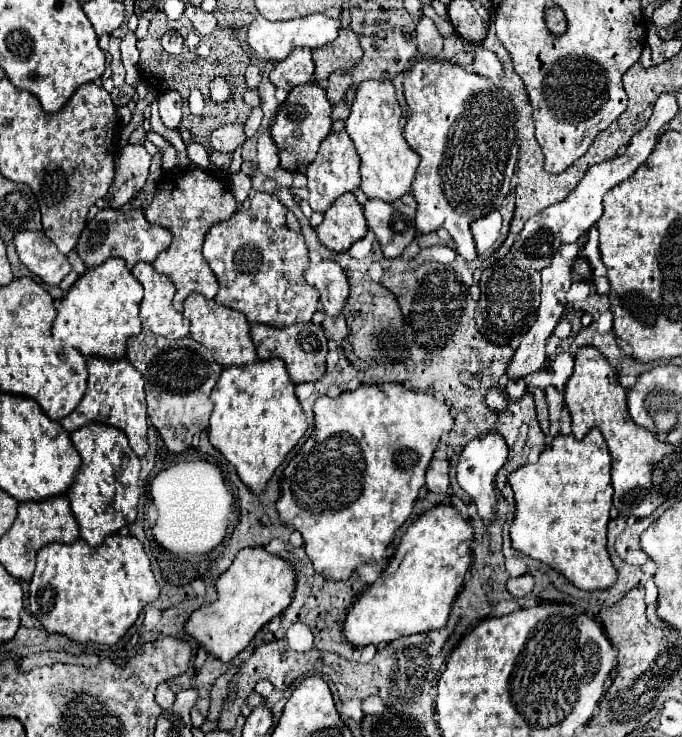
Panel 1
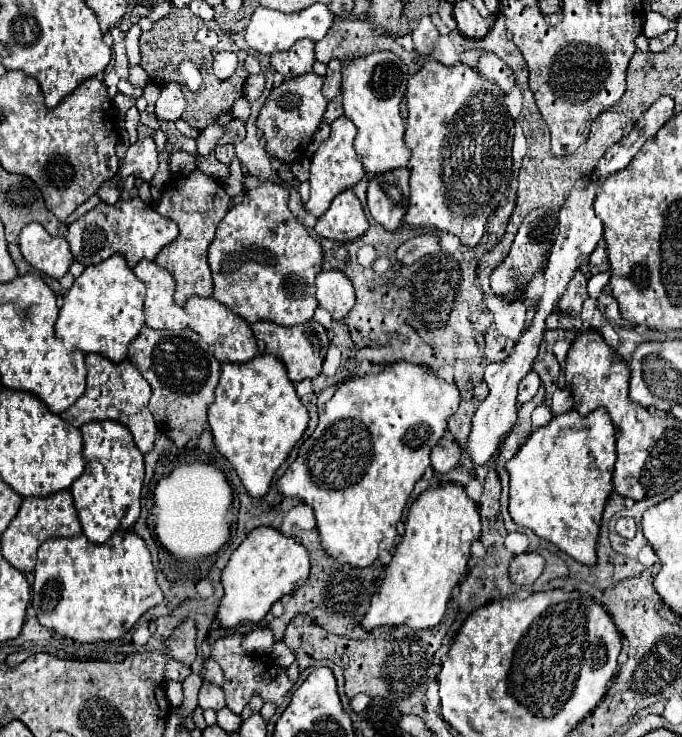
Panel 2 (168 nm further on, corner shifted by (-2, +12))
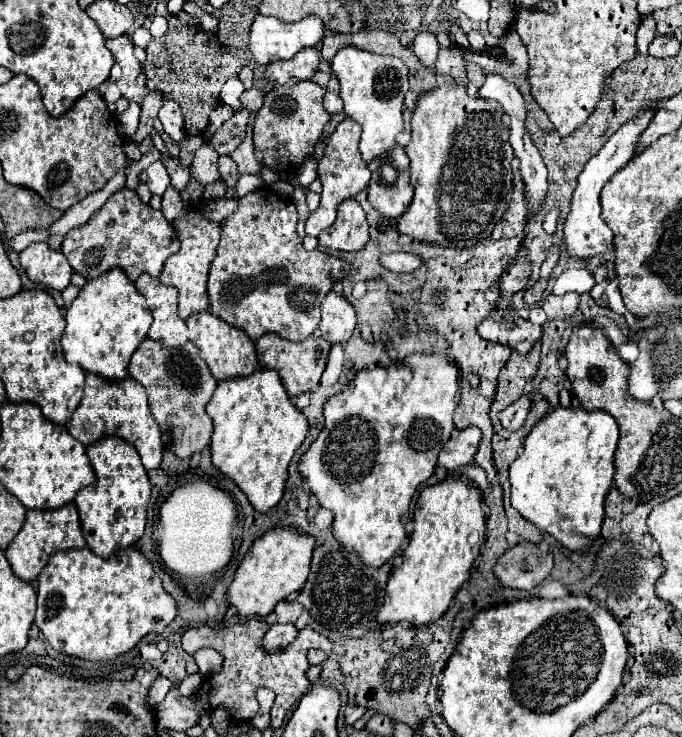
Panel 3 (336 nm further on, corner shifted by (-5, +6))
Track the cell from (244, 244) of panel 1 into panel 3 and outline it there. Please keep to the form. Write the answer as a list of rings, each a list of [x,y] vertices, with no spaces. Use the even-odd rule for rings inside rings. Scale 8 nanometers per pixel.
[[[260,188],[240,198],[236,212],[222,222],[218,256],[210,266],[208,280],[210,312],[244,330],[250,340],[258,340],[264,334],[278,334],[290,342],[306,340],[320,324],[320,302],[332,290],[332,284],[346,278],[352,270],[348,260],[328,256],[320,250],[308,252],[302,246],[302,238],[296,234],[296,220],[296,206],[288,196],[278,196],[272,194],[270,188]],[[240,280],[252,280],[254,286],[240,286]]]

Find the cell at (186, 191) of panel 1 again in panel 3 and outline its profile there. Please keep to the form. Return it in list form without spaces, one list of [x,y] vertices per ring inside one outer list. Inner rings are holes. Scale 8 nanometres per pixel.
[[[188,210],[184,218],[178,218],[172,222],[172,226],[178,230],[178,240],[180,240],[180,250],[170,256],[162,268],[160,282],[176,286],[180,292],[178,298],[178,316],[186,320],[188,316],[196,312],[204,312],[210,308],[208,294],[206,294],[206,282],[208,282],[208,270],[212,260],[216,258],[216,246],[220,240],[220,224],[214,224],[204,218],[200,210]]]

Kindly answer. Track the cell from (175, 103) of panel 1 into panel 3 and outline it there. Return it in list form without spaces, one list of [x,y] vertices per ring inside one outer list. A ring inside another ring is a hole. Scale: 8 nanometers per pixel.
[[[164,100],[162,108],[160,108],[160,122],[164,126],[164,132],[174,140],[174,142],[180,142],[182,138],[186,138],[186,122],[184,122],[184,116],[182,118],[182,108],[174,102],[174,100]],[[185,130],[185,137],[184,137]]]

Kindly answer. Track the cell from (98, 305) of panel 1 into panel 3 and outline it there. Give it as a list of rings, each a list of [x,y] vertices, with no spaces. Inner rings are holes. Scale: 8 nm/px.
[[[114,268],[106,274],[102,274],[100,278],[94,278],[90,282],[86,282],[86,286],[80,290],[76,300],[66,310],[66,330],[62,334],[64,358],[70,364],[78,364],[86,372],[100,374],[102,378],[108,378],[108,380],[126,378],[130,356],[136,352],[140,342],[146,338],[146,332],[148,332],[150,324],[152,324],[152,314],[150,314],[150,310],[144,302],[144,296],[140,296],[134,282],[128,282],[128,276],[124,272]]]

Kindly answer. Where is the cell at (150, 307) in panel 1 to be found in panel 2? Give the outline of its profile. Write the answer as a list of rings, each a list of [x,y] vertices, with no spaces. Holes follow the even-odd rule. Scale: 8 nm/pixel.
[[[141,260],[133,272],[147,286],[145,296],[145,324],[149,328],[161,330],[183,330],[189,326],[187,312],[173,302],[175,280],[171,272],[157,266],[155,262]]]

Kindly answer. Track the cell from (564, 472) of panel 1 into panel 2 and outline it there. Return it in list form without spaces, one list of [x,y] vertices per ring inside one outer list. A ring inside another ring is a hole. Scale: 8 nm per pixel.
[[[603,408],[585,418],[575,410],[553,416],[551,422],[537,428],[505,464],[511,476],[509,514],[513,522],[533,530],[539,538],[553,542],[577,562],[595,566],[601,516],[613,490],[613,464],[615,428]]]

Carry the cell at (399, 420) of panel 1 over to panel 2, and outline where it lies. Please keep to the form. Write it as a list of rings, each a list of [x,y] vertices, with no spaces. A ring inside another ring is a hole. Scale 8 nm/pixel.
[[[395,362],[395,364],[383,364],[383,366],[371,366],[371,370],[365,376],[353,376],[347,378],[345,382],[337,384],[337,386],[329,386],[319,394],[317,400],[317,408],[319,408],[319,424],[315,428],[315,432],[301,444],[299,448],[299,456],[297,460],[287,468],[287,472],[277,480],[277,490],[281,496],[285,498],[299,498],[301,502],[313,506],[315,510],[315,520],[317,520],[317,532],[321,536],[321,546],[325,548],[325,552],[329,552],[329,556],[333,556],[337,562],[341,564],[353,564],[359,568],[371,566],[377,560],[377,552],[381,548],[391,550],[393,548],[393,540],[397,536],[397,522],[403,516],[403,510],[407,506],[407,500],[413,492],[415,482],[425,474],[425,470],[429,468],[429,452],[431,448],[439,442],[439,438],[445,434],[447,430],[447,420],[457,412],[459,408],[459,390],[455,384],[447,384],[445,380],[437,378],[431,372],[425,372],[421,366],[409,364],[409,362]]]

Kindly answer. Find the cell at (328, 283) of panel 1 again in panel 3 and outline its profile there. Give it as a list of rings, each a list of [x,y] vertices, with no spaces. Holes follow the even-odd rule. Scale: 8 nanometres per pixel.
[[[330,292],[322,300],[320,334],[330,344],[344,344],[356,328],[356,312],[344,296]]]

